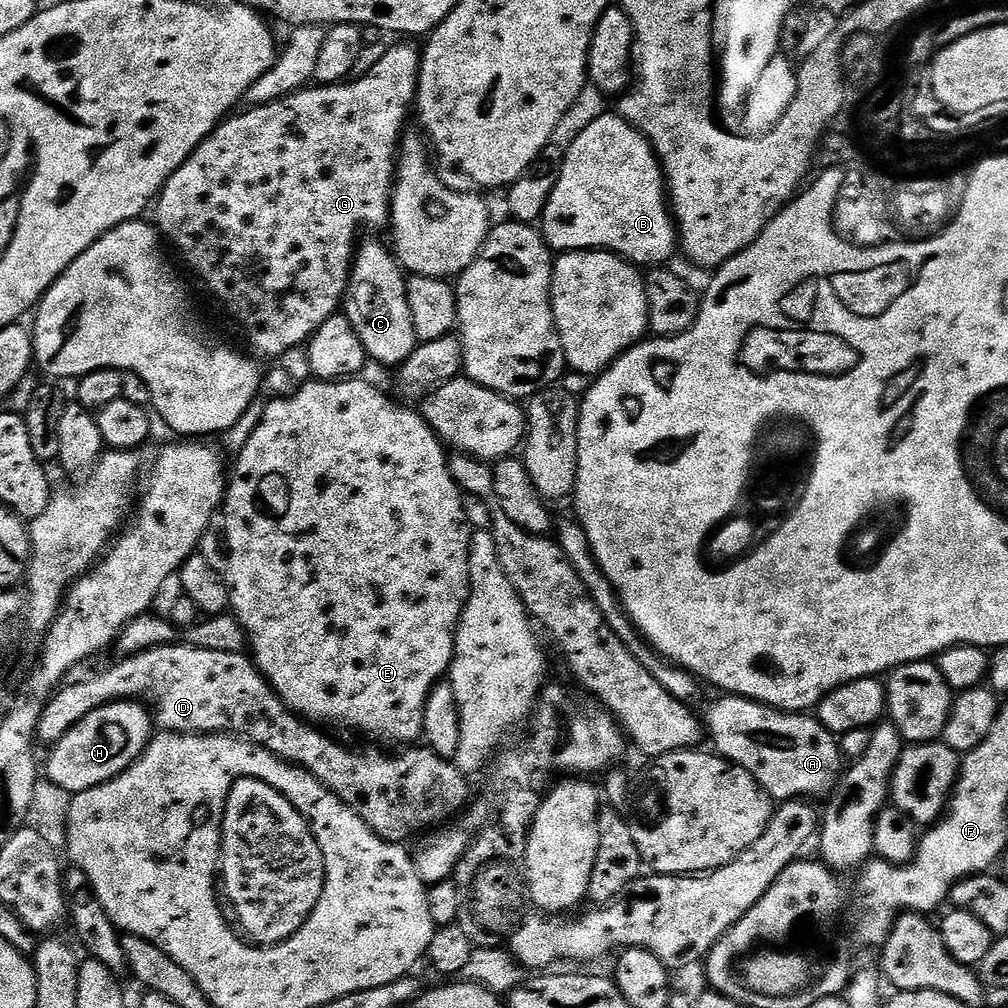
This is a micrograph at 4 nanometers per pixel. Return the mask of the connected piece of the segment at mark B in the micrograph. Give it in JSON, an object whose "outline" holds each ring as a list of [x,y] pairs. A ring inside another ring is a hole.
{"outline":[[[618,114],[612,116],[600,116],[597,120],[592,120],[576,137],[572,140],[572,145],[567,145],[564,161],[560,167],[558,174],[558,182],[554,186],[554,190],[550,194],[550,198],[546,202],[546,210],[542,217],[542,235],[548,247],[557,253],[565,252],[591,252],[599,250],[602,252],[612,252],[615,256],[621,256],[633,266],[641,266],[640,264],[648,264],[647,266],[664,266],[667,260],[671,258],[675,252],[678,252],[678,229],[674,223],[674,217],[670,211],[670,200],[666,195],[666,181],[664,179],[664,170],[660,167],[659,160],[656,159],[655,152],[652,151],[652,144],[637,129],[633,128],[628,121],[624,120]]]}

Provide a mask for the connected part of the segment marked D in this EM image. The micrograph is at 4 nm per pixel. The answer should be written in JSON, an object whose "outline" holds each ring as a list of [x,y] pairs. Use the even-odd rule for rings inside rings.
{"outline":[[[173,642],[173,643],[164,645],[163,648],[149,648],[148,651],[146,651],[146,652],[137,652],[135,654],[129,655],[127,658],[120,658],[120,659],[124,659],[124,660],[118,661],[117,664],[113,666],[113,668],[104,668],[104,669],[101,670],[101,672],[94,673],[93,676],[89,678],[89,680],[80,680],[80,681],[77,682],[77,684],[70,684],[66,688],[61,687],[59,689],[59,691],[57,691],[55,693],[55,695],[53,695],[51,697],[51,699],[49,699],[48,703],[44,705],[44,712],[40,716],[40,721],[38,722],[38,726],[36,727],[35,739],[37,741],[39,741],[39,743],[40,743],[40,740],[41,740],[42,743],[48,744],[47,746],[55,746],[55,745],[60,743],[60,739],[62,739],[62,737],[64,737],[66,735],[66,733],[69,730],[71,730],[71,728],[73,728],[73,726],[75,726],[75,724],[77,724],[77,722],[79,722],[82,718],[86,718],[86,714],[90,714],[94,710],[98,710],[102,705],[104,705],[104,704],[114,704],[114,703],[116,703],[117,700],[131,700],[131,701],[135,701],[137,698],[144,698],[144,697],[140,697],[140,696],[150,696],[152,699],[154,699],[153,702],[152,702],[153,705],[151,704],[151,707],[154,709],[154,724],[155,724],[155,727],[157,729],[159,729],[160,732],[181,732],[183,734],[183,736],[218,736],[218,735],[221,735],[221,734],[231,734],[231,735],[233,735],[233,736],[235,736],[237,738],[243,738],[245,740],[248,740],[248,741],[251,742],[251,744],[257,744],[258,746],[262,746],[270,754],[272,754],[272,755],[276,756],[277,758],[279,758],[279,760],[284,760],[288,764],[294,764],[294,765],[297,765],[297,766],[299,766],[301,768],[305,768],[306,770],[309,770],[310,768],[312,768],[312,764],[308,764],[308,760],[304,760],[304,756],[300,756],[300,732],[308,732],[308,729],[310,729],[312,724],[306,722],[305,725],[303,726],[303,728],[300,728],[300,725],[304,722],[304,720],[300,721],[300,723],[298,723],[298,724],[296,724],[296,722],[301,717],[297,716],[295,718],[295,720],[292,720],[293,716],[295,716],[296,713],[290,712],[288,710],[288,708],[283,704],[283,702],[281,702],[281,700],[278,699],[278,697],[276,696],[276,693],[272,691],[272,687],[268,684],[268,681],[264,679],[264,675],[261,674],[261,672],[256,668],[255,663],[253,663],[253,664],[244,664],[244,662],[247,659],[247,657],[248,656],[245,655],[244,652],[222,653],[222,652],[215,652],[214,650],[198,649],[198,648],[195,648],[194,646],[190,646],[188,644],[183,644],[181,642]]]}

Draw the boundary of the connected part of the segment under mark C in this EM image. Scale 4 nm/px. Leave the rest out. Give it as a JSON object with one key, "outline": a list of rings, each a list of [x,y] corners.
{"outline":[[[362,242],[357,247],[349,272],[348,289],[342,301],[342,312],[371,361],[374,359],[386,366],[399,367],[420,343],[407,296],[407,279],[395,255],[378,242]]]}

